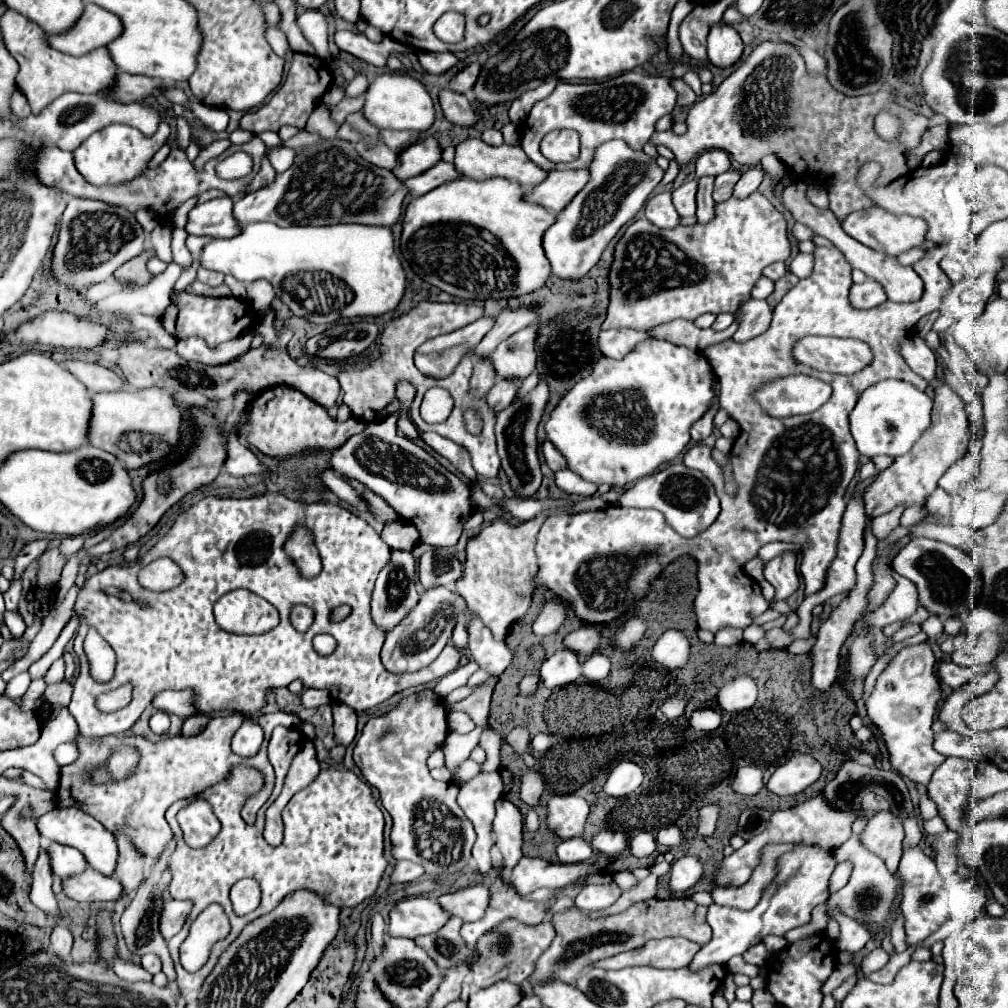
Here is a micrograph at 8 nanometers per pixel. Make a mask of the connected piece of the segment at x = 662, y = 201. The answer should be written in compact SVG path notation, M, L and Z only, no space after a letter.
M672 192L656 194L646 204L646 218L658 228L674 228L680 222L680 216L672 204Z

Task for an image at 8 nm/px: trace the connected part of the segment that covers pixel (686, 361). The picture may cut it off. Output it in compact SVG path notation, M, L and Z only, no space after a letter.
M646 338L620 360L602 356L590 376L572 386L554 406L544 430L572 472L594 484L624 486L650 476L660 464L670 462L684 450L690 442L690 426L712 404L712 386L712 368L704 354L666 340Z

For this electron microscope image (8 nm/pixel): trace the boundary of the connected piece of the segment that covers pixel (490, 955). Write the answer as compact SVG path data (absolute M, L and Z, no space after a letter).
M506 918L504 922L500 922L498 926L482 934L480 940L476 942L478 960L472 966L474 986L488 988L498 980L510 980L514 984L524 984L528 976L532 976L532 972L536 970L536 960L550 946L552 938L554 938L554 930L552 930L552 922L548 920L538 926L528 926L514 918Z

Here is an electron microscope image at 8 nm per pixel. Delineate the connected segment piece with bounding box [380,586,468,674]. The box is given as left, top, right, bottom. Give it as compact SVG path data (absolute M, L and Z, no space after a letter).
M442 586L422 590L420 602L412 610L412 614L408 614L408 618L404 618L404 622L400 622L400 626L396 626L396 630L392 630L392 634L386 636L380 654L384 668L400 674L400 672L412 672L428 666L432 660L438 658L442 648L448 644L454 624L466 618L466 610L468 608L464 606L464 598L460 598L454 590Z

